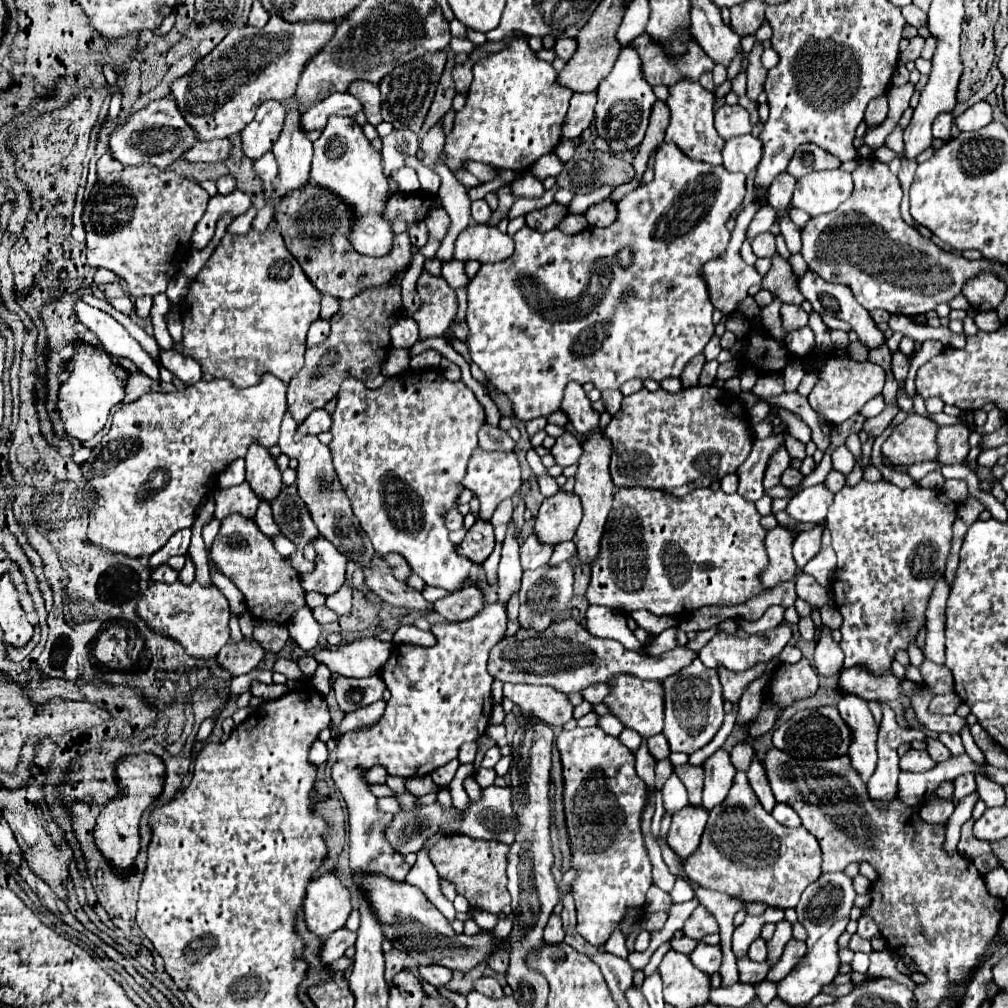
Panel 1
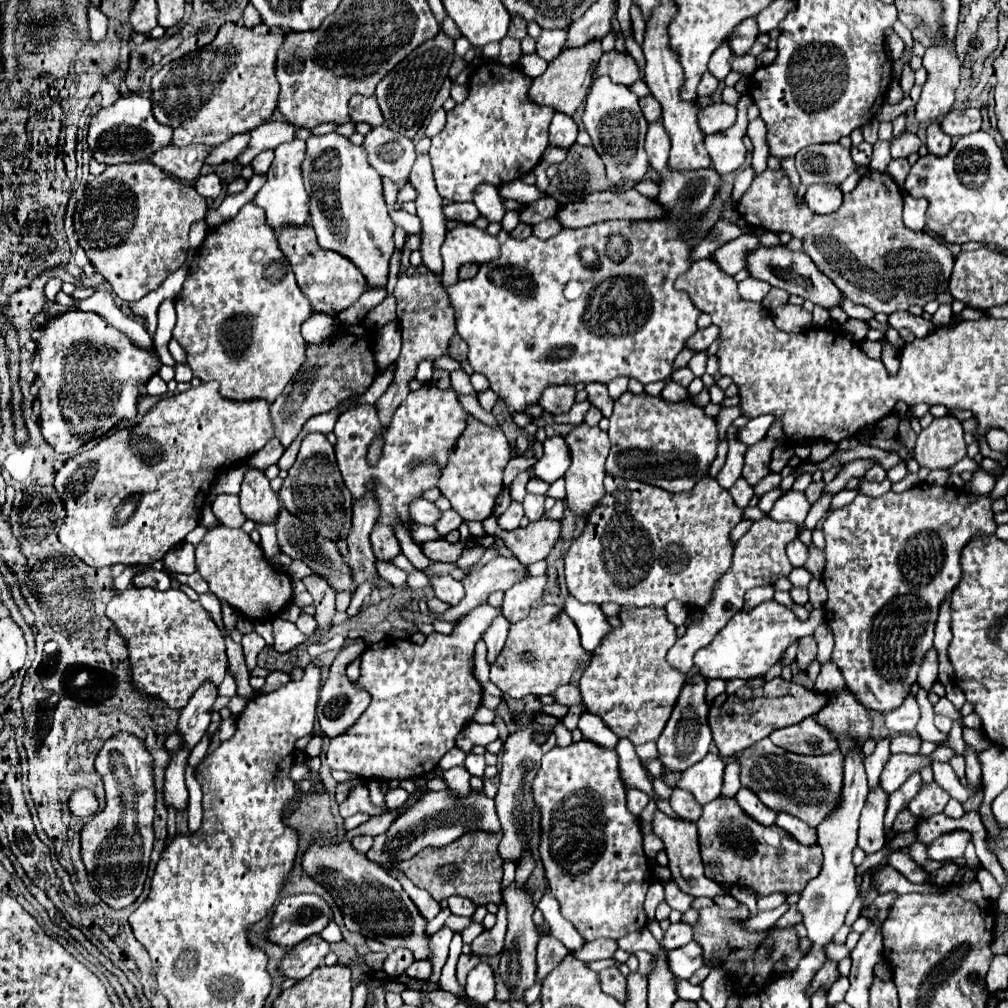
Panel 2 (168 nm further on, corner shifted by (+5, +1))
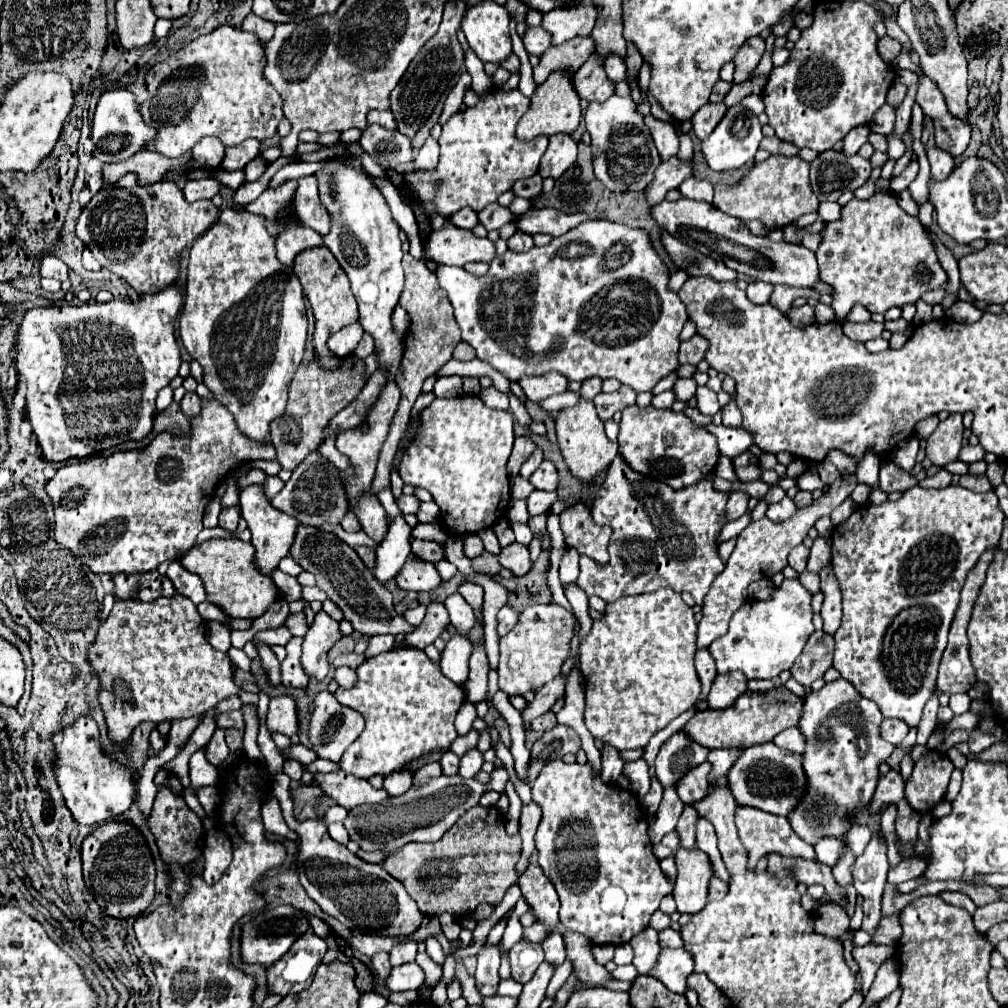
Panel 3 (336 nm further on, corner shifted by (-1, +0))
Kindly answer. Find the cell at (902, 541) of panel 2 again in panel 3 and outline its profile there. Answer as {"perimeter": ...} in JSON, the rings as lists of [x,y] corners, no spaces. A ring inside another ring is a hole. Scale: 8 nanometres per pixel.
{"perimeter":[[[915,485],[897,501],[857,507],[845,523],[833,529],[831,569],[843,597],[841,627],[833,635],[833,667],[863,697],[875,701],[883,717],[903,719],[909,727],[919,725],[921,711],[935,687],[937,667],[947,647],[947,633],[959,605],[963,581],[979,557],[999,545],[1003,519],[1005,515],[993,491],[973,493],[959,485],[945,489],[923,489]]]}

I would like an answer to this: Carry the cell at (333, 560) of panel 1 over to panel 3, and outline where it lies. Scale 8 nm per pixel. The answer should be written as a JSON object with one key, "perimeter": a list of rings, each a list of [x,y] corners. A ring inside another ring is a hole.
{"perimeter":[[[325,611],[315,613],[315,619],[313,619],[313,623],[311,623],[311,627],[305,635],[303,655],[301,655],[303,669],[311,679],[323,681],[329,675],[327,651],[341,637],[343,635],[341,635],[341,629],[339,629],[339,621],[329,617]]]}

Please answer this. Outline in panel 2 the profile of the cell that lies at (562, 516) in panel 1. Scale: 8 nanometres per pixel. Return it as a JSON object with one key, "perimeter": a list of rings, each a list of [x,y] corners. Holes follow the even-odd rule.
{"perimeter":[[[493,515],[485,519],[482,524],[488,535],[505,540],[505,546],[511,550],[511,554],[525,566],[543,560],[551,552],[561,532],[561,524],[557,520],[547,520],[547,518],[529,524],[525,530],[510,532],[501,529],[497,518]]]}

